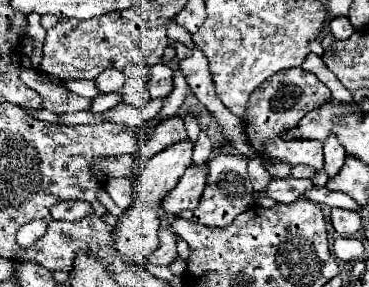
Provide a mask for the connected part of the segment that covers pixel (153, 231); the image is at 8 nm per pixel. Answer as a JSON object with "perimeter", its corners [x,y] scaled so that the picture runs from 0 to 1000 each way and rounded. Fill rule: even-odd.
{"perimeter":[[[518,488],[480,495],[480,509],[458,509],[458,523],[442,523],[436,537],[415,544],[404,578],[382,606],[382,620],[366,634],[360,711],[328,746],[322,780],[306,794],[306,843],[301,843],[301,857],[312,864],[312,885],[344,899],[366,934],[393,941],[409,885],[431,857],[431,822],[425,822],[431,787],[436,787],[436,753],[425,739],[431,711],[474,655],[491,606],[501,606],[507,578],[518,571],[518,537],[523,537],[523,495]]]}

